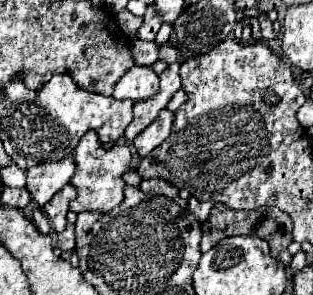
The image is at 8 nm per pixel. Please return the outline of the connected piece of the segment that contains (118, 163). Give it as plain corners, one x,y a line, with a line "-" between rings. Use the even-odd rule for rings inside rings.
88,131
76,153
72,155
74,163
76,163
76,173
72,175
70,183
76,187
78,197
72,201
70,209
80,213
80,211
100,211
100,213
108,213
110,209
114,209
116,205
120,205
124,201
124,181
122,175
130,169
132,163
132,151
126,145
114,145
112,149
104,149
102,143
98,141
96,133

